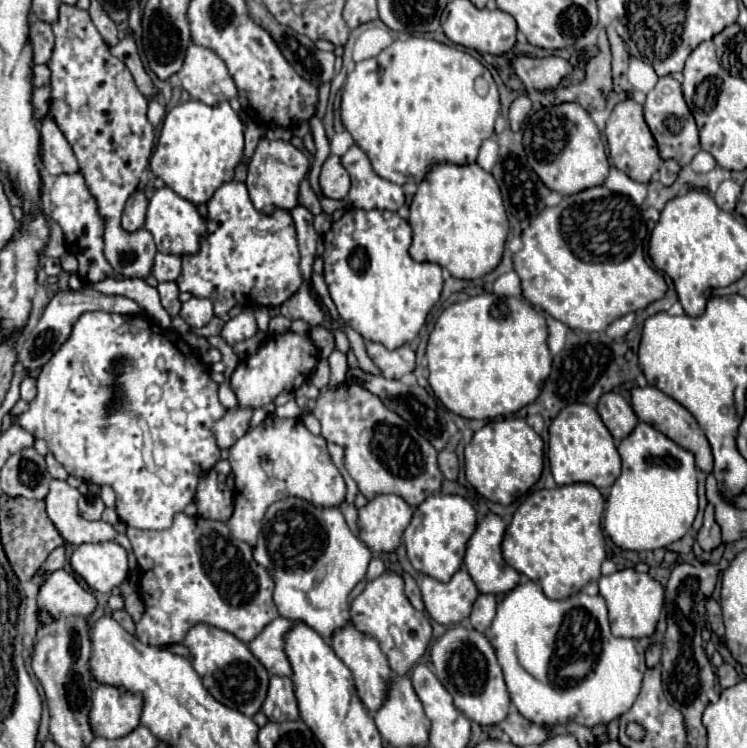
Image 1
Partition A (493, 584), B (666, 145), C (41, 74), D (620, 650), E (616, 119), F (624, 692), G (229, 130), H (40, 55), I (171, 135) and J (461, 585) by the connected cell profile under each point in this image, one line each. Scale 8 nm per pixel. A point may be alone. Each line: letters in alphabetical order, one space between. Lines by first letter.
A
B
C
D F
E
G I
H
J

